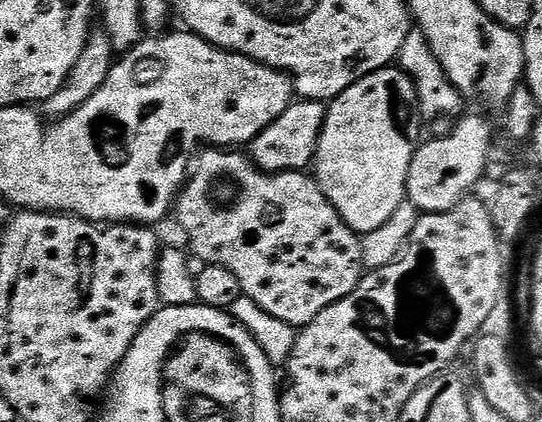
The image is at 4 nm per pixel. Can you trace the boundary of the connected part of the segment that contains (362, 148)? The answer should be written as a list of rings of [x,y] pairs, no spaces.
[[[397,65],[384,67],[363,77],[328,104],[325,124],[317,142],[315,178],[342,221],[358,235],[364,237],[379,229],[379,225],[387,225],[387,221],[391,221],[391,213],[406,202],[407,173],[411,169],[414,150],[422,138],[421,123],[423,116],[417,85]]]

